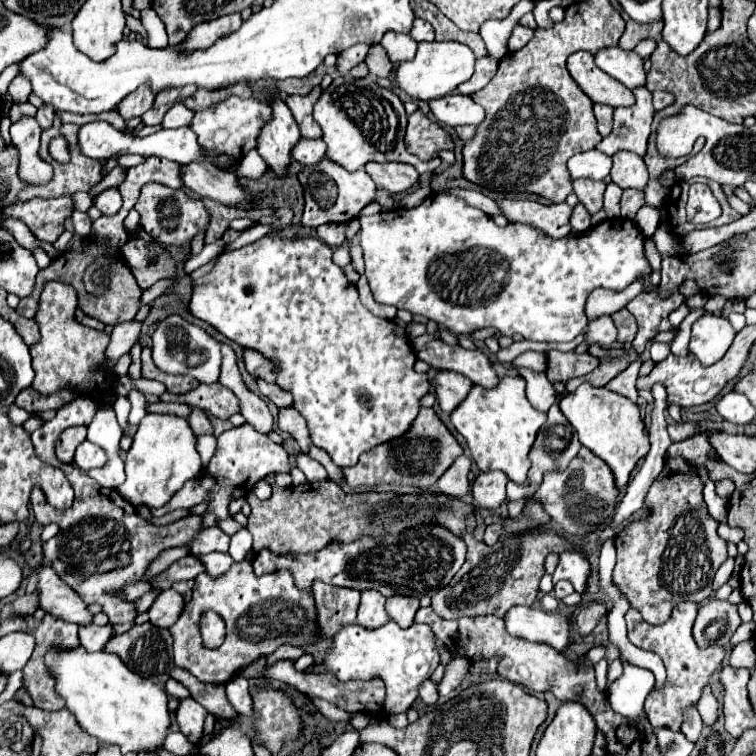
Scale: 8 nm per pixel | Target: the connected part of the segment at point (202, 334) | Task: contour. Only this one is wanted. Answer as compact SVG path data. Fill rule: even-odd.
M170 315L162 323L158 323L156 331L152 333L152 359L164 373L190 375L200 383L214 383L218 379L222 355L220 343L212 339L204 329L182 319L180 315Z

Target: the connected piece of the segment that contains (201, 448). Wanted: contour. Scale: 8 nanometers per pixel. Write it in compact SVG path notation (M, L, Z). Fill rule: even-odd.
M204 435L204 437L198 437L198 453L202 457L202 471L208 467L208 461L210 461L210 455L214 453L214 447L216 447L216 437L214 435Z

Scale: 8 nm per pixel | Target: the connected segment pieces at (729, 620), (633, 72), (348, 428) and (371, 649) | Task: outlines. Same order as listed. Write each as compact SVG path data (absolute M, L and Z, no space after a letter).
M708 599L708 603L704 603L698 609L692 635L698 647L710 647L710 645L724 647L740 623L742 621L738 617L738 605L730 601Z
M604 47L594 53L596 65L610 77L624 83L628 89L644 85L646 73L642 69L644 61L634 51L624 51L620 47Z
M270 233L246 247L240 247L236 251L230 253L222 253L216 261L216 265L212 267L212 271L200 279L194 281L194 289L192 289L192 299L190 299L190 313L198 319L204 319L206 323L210 323L212 327L216 327L224 337L228 337L230 341L236 341L240 347L248 347L248 349L256 349L262 355L270 357L272 361L278 363L280 367L280 375L276 379L276 383L284 389L290 389L294 395L292 407L298 409L298 413L306 419L308 429L310 429L310 437L312 443L324 451L328 451L328 455L332 457L332 461L338 467L350 467L358 461L360 453L376 447L378 443L386 443L390 439L396 439L400 435L404 435L404 431L408 431L412 419L418 415L418 401L422 395L428 393L430 383L428 383L428 375L424 373L416 373L414 371L414 361L416 355L410 347L408 337L394 337L392 329L392 321L388 319L380 319L376 315L372 315L358 299L358 291L352 283L346 281L342 269L338 265L332 263L332 249L322 243L320 239L312 239L312 237L304 237L304 239L286 239L280 233Z
M394 621L378 629L366 629L356 623L344 625L332 635L332 647L324 653L324 669L332 671L340 681L382 677L386 683L384 712L388 715L406 713L418 697L418 685L432 677L440 663L440 653L434 643L434 633L428 625L414 623L408 629L398 627Z

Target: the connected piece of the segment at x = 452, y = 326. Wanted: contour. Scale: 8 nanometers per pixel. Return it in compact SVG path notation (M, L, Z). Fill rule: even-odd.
M430 195L424 203L420 203L414 209L392 209L392 211L380 211L376 215L370 217L360 217L360 247L364 251L364 275L368 279L368 285L372 289L372 295L378 303L386 303L386 305L394 305L398 309L406 309L410 313L416 315L424 315L430 321L436 321L438 325L446 327L448 331L452 331L454 335L470 335L476 329L486 329L492 327L496 329L500 335L516 335L520 333L524 339L530 341L546 341L546 343L554 343L554 341L570 341L576 335L580 335L586 329L586 299L594 289L610 289L610 291L622 291L626 289L638 275L644 275L650 271L648 267L648 259L644 255L644 235L642 231L628 219L606 219L600 225L590 227L584 233L570 233L562 239L552 239L550 235L544 235L540 229L528 225L528 223L508 223L506 227L498 227L484 211L466 205L462 199L454 197L454 195Z

